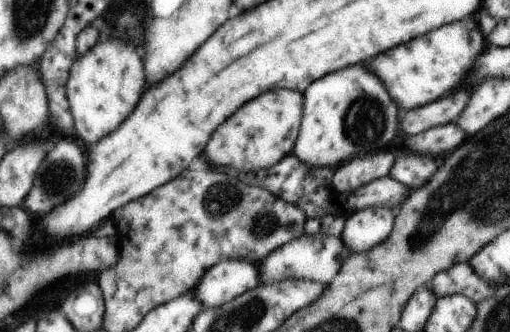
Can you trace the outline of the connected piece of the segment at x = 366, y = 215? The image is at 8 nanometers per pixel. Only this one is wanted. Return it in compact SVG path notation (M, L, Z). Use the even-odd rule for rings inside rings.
M384 206L350 211L349 217L344 220L343 232L338 237L344 241L350 254L368 251L388 237L395 213Z

